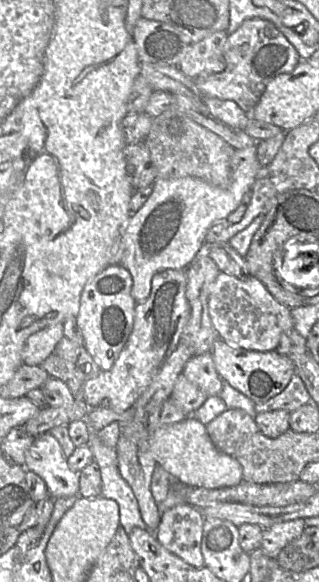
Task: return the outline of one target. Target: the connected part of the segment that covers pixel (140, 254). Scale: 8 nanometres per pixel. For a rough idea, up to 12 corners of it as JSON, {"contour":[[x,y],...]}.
{"contour":[[257,146],[234,151],[231,182],[157,179],[124,225],[112,265],[136,304],[155,274],[186,269],[213,224],[251,190]]}

